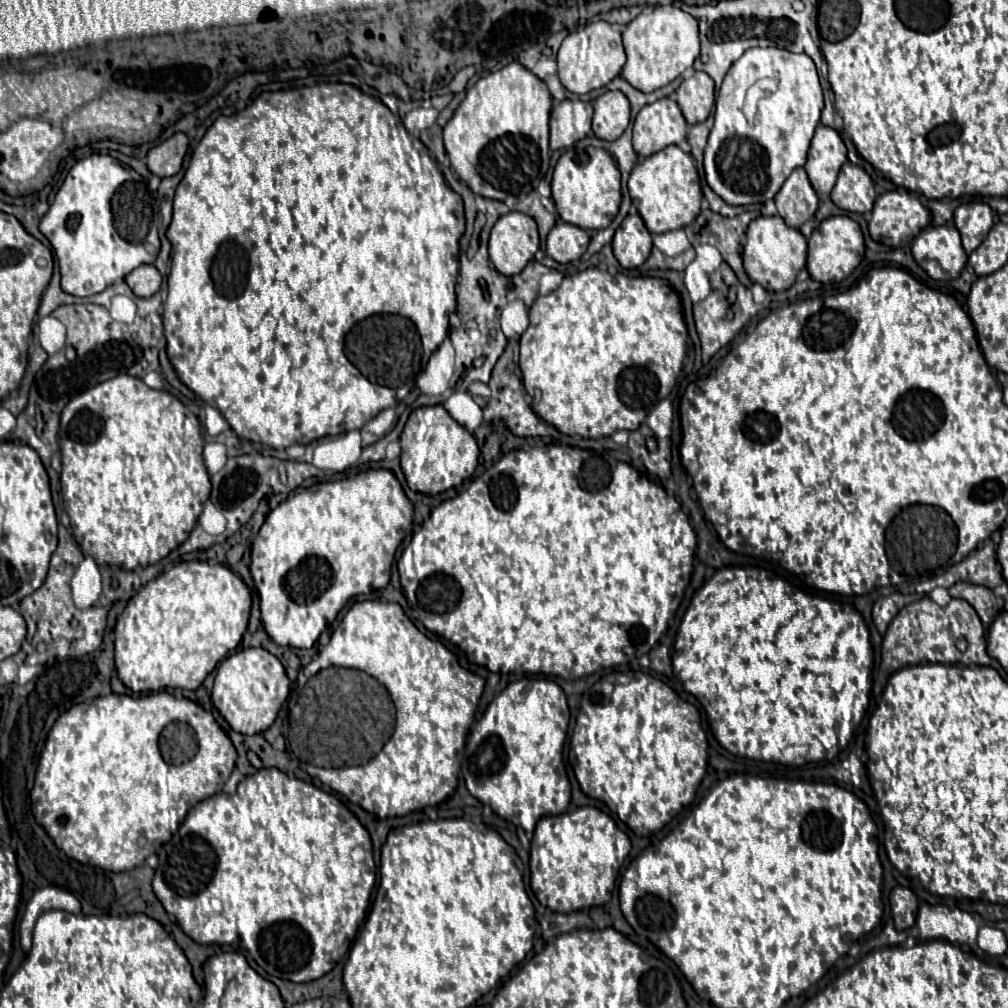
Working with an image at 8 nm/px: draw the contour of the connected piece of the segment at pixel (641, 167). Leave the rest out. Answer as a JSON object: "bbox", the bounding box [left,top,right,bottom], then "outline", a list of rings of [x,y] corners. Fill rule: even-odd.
{"bbox":[628,145,702,233],"outline":[[[668,145],[666,149],[638,163],[638,167],[634,167],[628,179],[628,191],[632,203],[636,205],[650,233],[666,233],[672,229],[682,229],[694,223],[696,215],[700,213],[702,189],[698,171],[692,155],[684,153],[678,145]]]}

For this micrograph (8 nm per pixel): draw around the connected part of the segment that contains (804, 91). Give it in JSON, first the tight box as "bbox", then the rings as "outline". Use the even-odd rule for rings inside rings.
{"bbox":[704,47,824,207],"outline":[[[754,47],[746,51],[726,73],[724,83],[720,87],[720,95],[716,99],[716,111],[714,111],[714,127],[708,137],[708,145],[704,149],[704,173],[710,189],[724,199],[728,205],[740,207],[740,205],[764,205],[766,201],[772,201],[778,191],[782,189],[782,183],[790,177],[790,173],[798,167],[806,165],[806,155],[814,137],[814,131],[820,123],[820,113],[824,109],[822,99],[822,87],[818,81],[818,73],[814,67],[814,61],[808,55],[798,55],[780,47]],[[762,77],[774,77],[780,81],[782,97],[776,101],[776,117],[758,117],[756,125],[750,127],[742,115],[742,103],[748,87],[756,83]]]}

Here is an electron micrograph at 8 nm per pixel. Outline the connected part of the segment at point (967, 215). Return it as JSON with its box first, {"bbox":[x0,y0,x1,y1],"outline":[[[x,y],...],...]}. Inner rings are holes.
{"bbox":[954,203,994,253],"outline":[[[966,203],[954,211],[954,223],[962,235],[966,253],[972,253],[990,233],[994,225],[994,211],[986,203]]]}

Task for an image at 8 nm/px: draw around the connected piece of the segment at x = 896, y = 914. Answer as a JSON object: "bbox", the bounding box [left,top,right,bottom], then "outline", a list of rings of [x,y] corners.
{"bbox":[890,887,918,931],"outline":[[[906,887],[892,889],[890,905],[892,905],[892,917],[898,931],[906,931],[914,927],[916,913],[918,913],[918,899],[910,889]]]}

